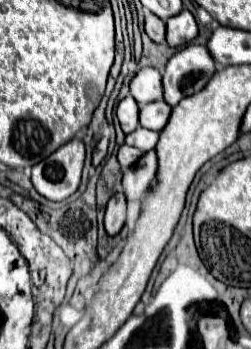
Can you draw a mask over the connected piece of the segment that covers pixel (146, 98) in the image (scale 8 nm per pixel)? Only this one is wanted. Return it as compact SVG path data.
M141 68L131 80L131 94L141 106L163 100L161 72L157 68Z

